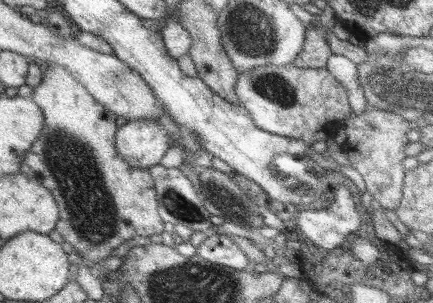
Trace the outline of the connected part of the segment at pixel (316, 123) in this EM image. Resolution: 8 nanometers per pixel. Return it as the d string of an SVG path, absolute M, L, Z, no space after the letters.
M292 64L254 67L248 73L238 74L235 95L238 104L248 111L258 129L276 136L295 138L308 145L334 139L350 113L346 89L326 67L300 69Z

